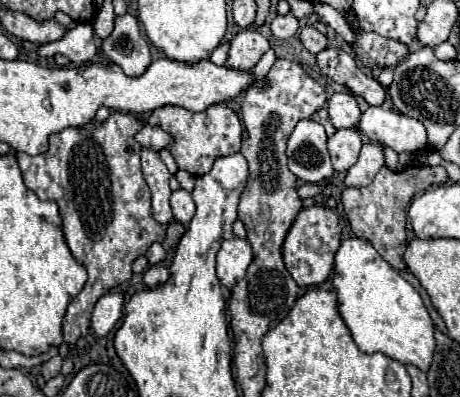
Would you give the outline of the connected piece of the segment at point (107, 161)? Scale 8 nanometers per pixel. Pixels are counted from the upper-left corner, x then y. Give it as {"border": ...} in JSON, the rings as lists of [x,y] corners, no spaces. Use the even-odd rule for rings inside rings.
{"border":[[[111,113],[105,123],[91,121],[85,127],[69,127],[49,137],[49,149],[41,155],[27,155],[17,153],[17,161],[23,173],[25,185],[39,197],[39,199],[53,199],[59,205],[65,241],[77,259],[79,265],[87,269],[87,283],[83,291],[73,299],[67,307],[63,319],[63,339],[69,349],[75,349],[79,337],[85,337],[91,327],[91,313],[99,297],[109,293],[113,287],[131,279],[131,265],[137,257],[145,255],[151,243],[161,243],[165,239],[165,227],[153,219],[151,213],[151,197],[149,187],[141,173],[141,145],[135,141],[137,131],[143,129],[143,123],[131,113]]]}

